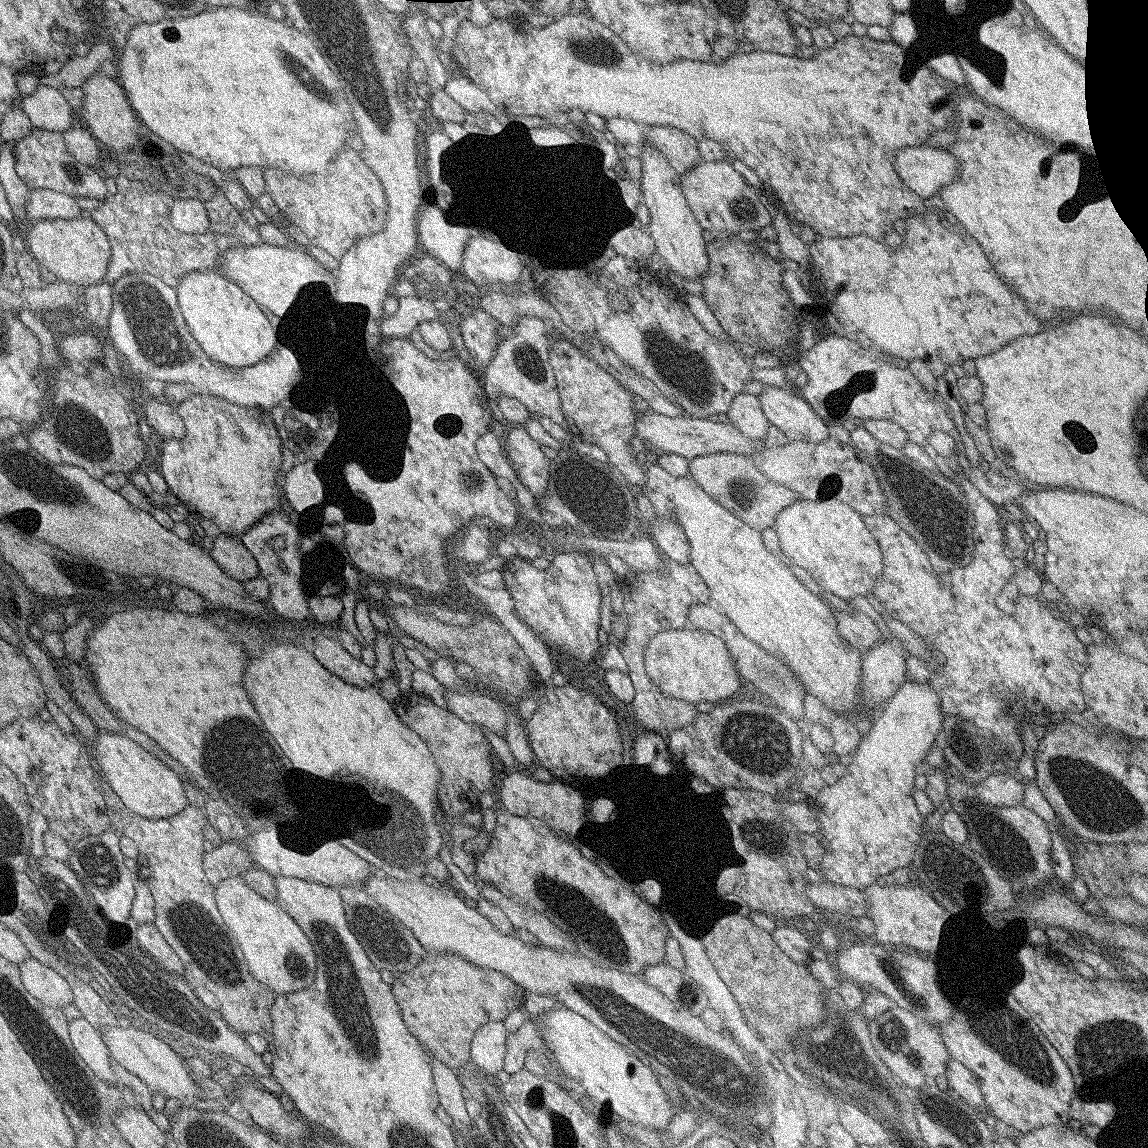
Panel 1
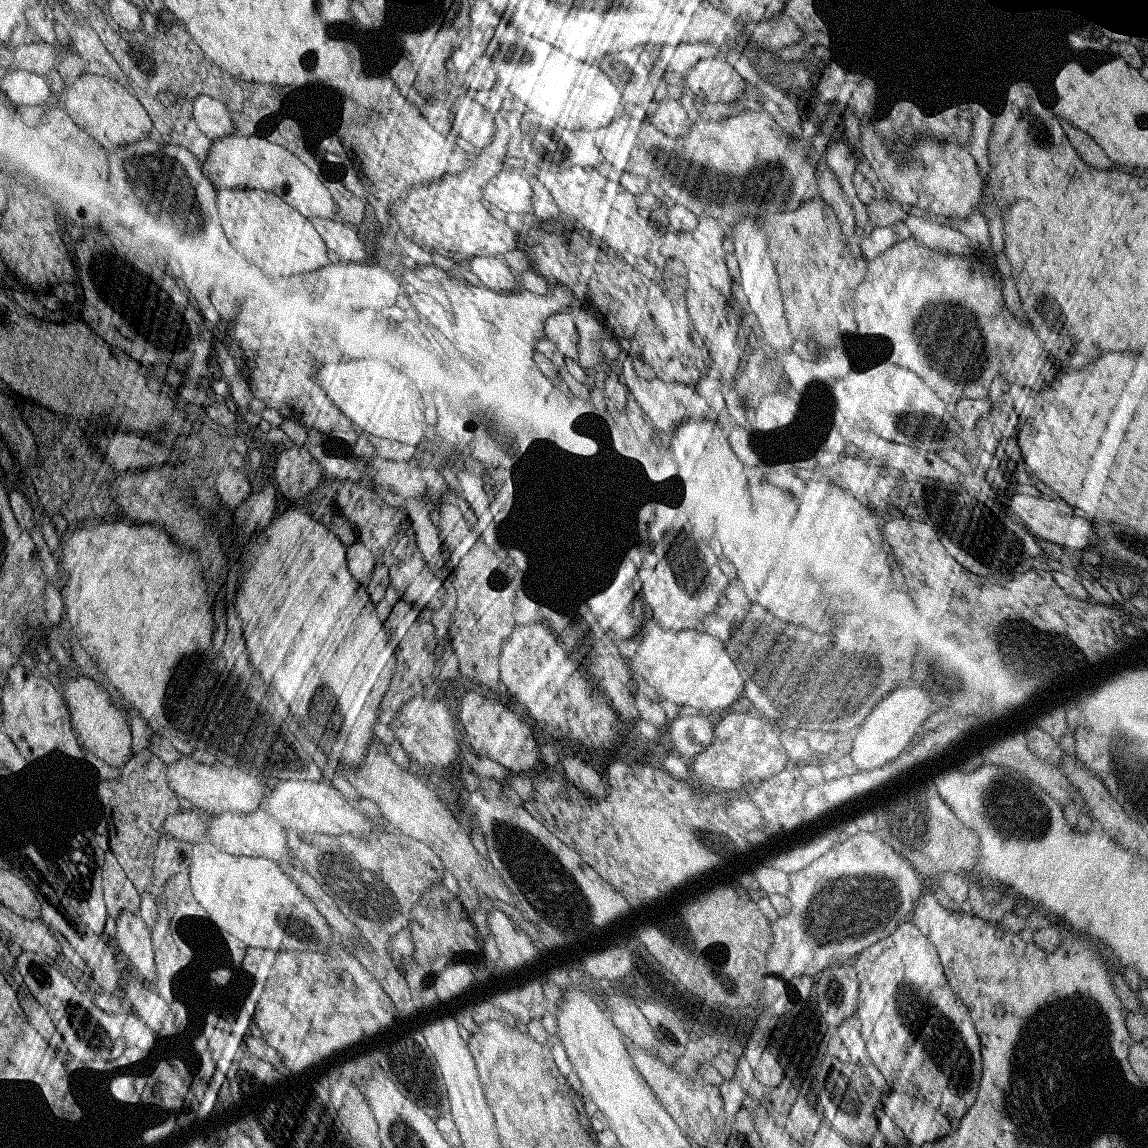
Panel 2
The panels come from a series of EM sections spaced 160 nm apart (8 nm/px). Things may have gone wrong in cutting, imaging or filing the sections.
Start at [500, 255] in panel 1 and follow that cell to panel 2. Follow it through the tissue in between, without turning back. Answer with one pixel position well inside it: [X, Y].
[510, 193]

